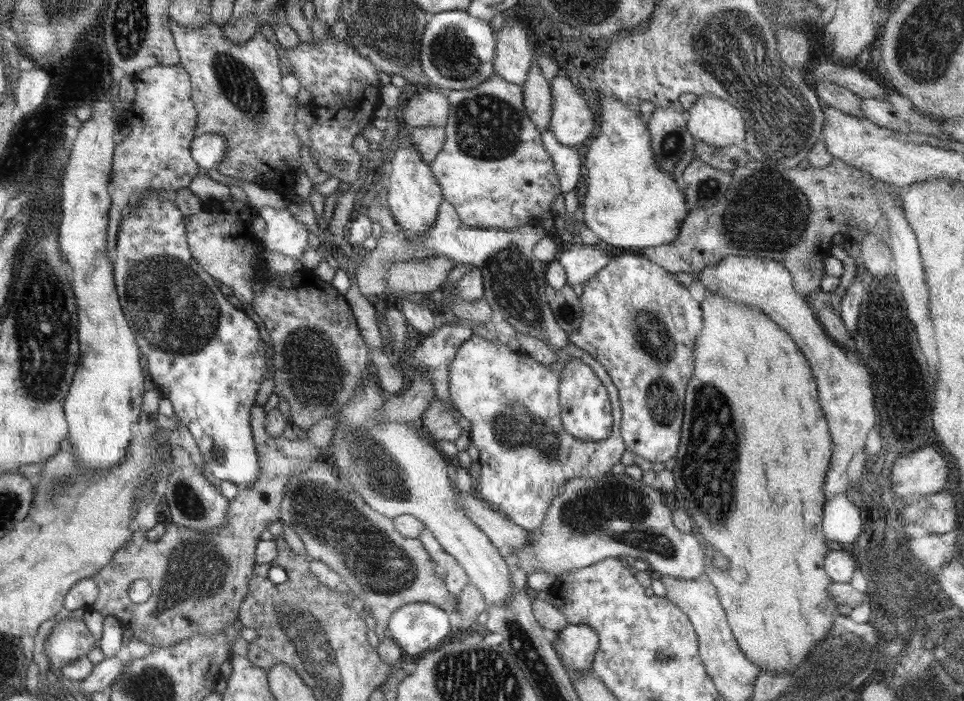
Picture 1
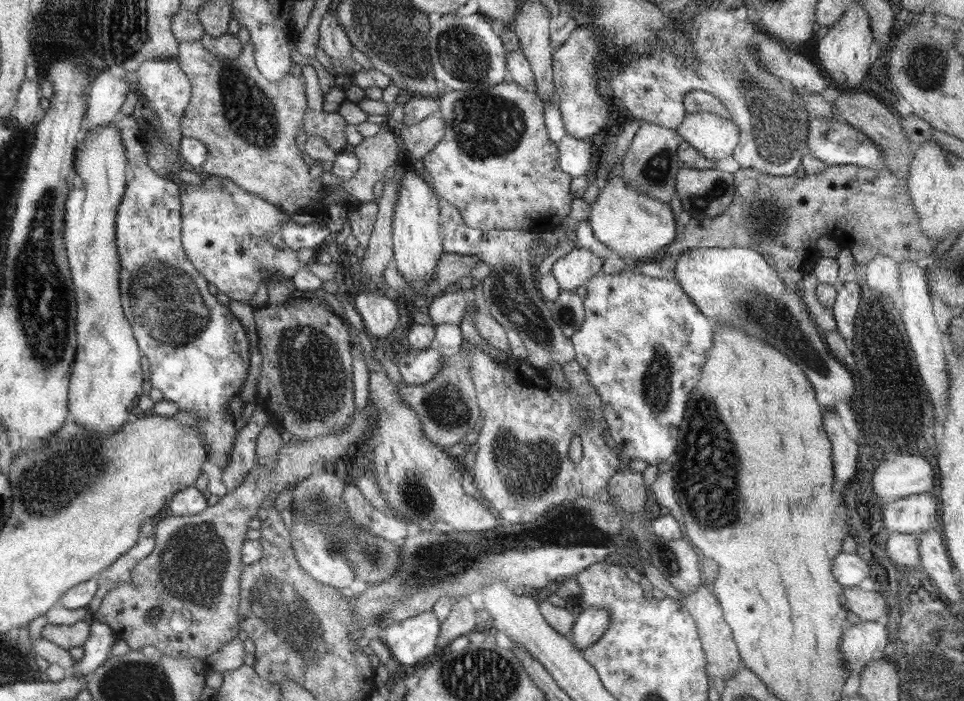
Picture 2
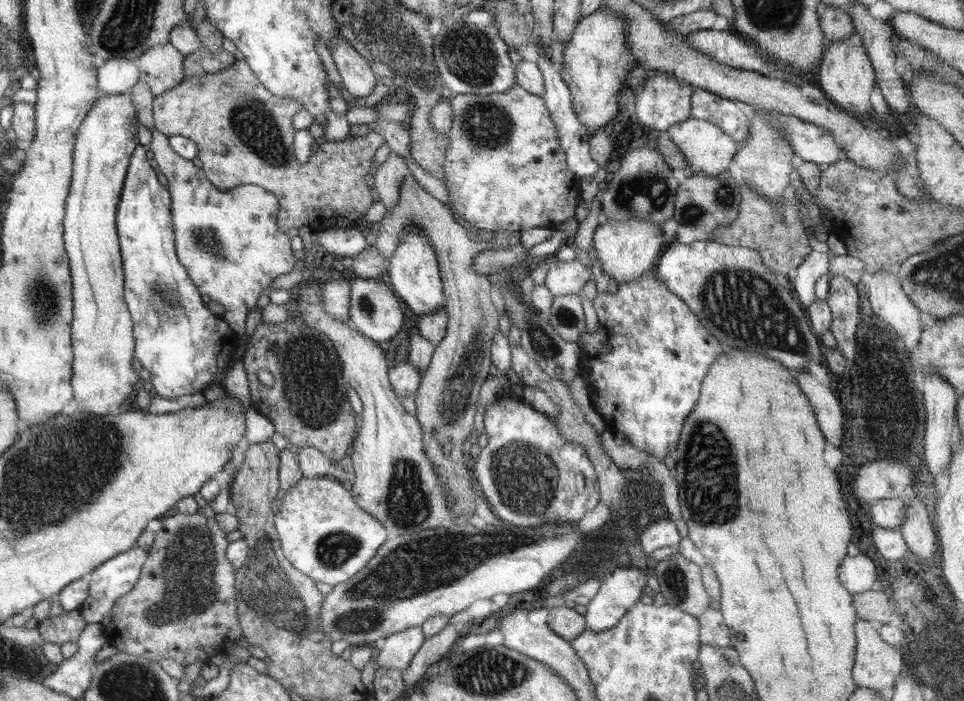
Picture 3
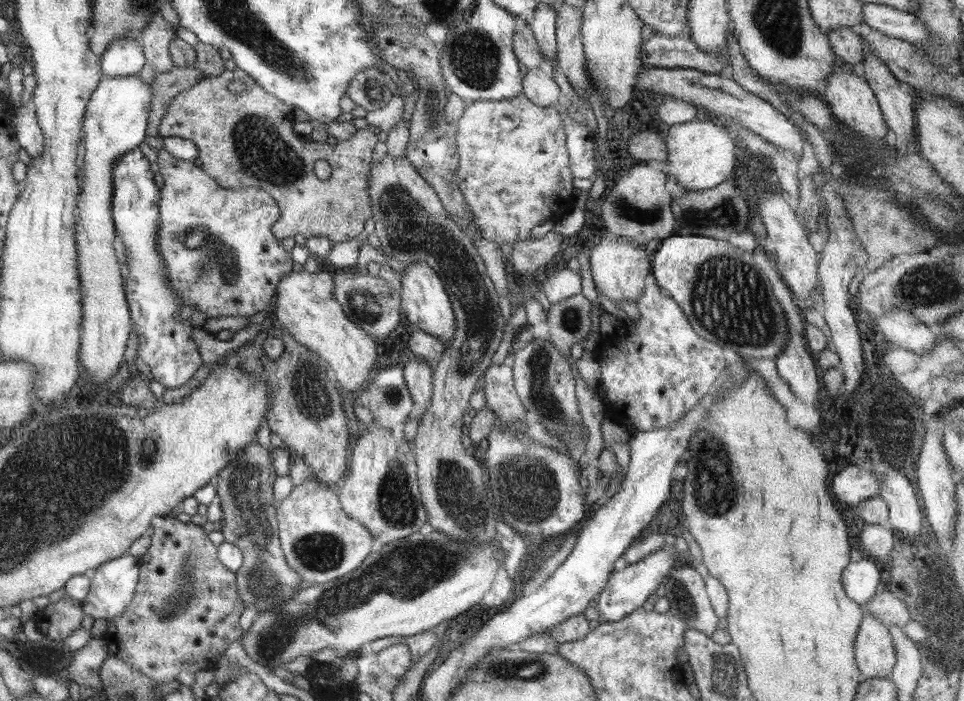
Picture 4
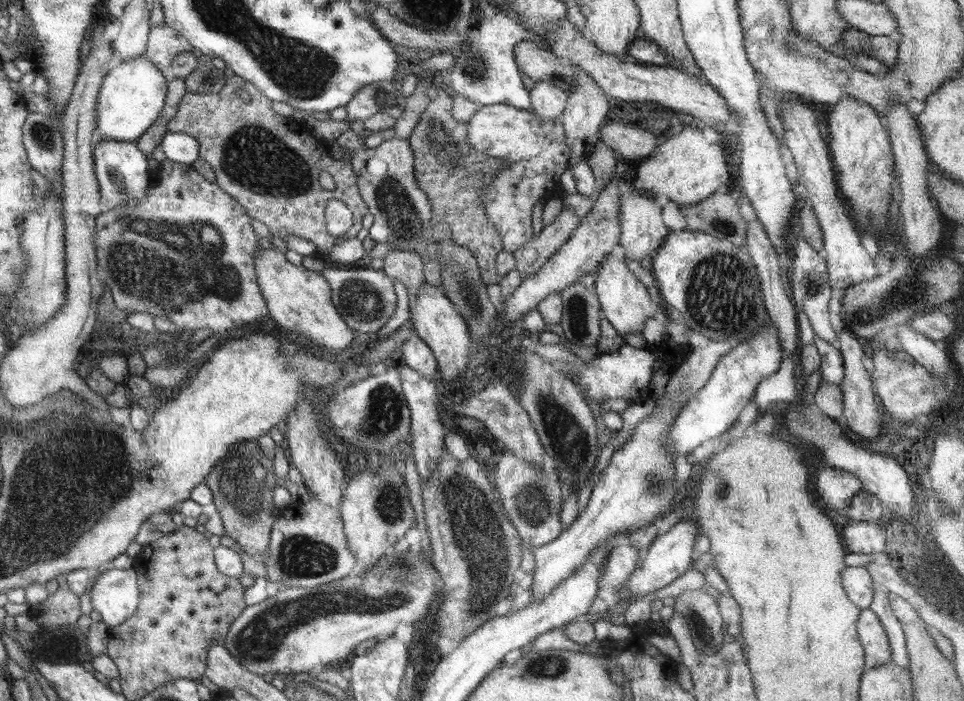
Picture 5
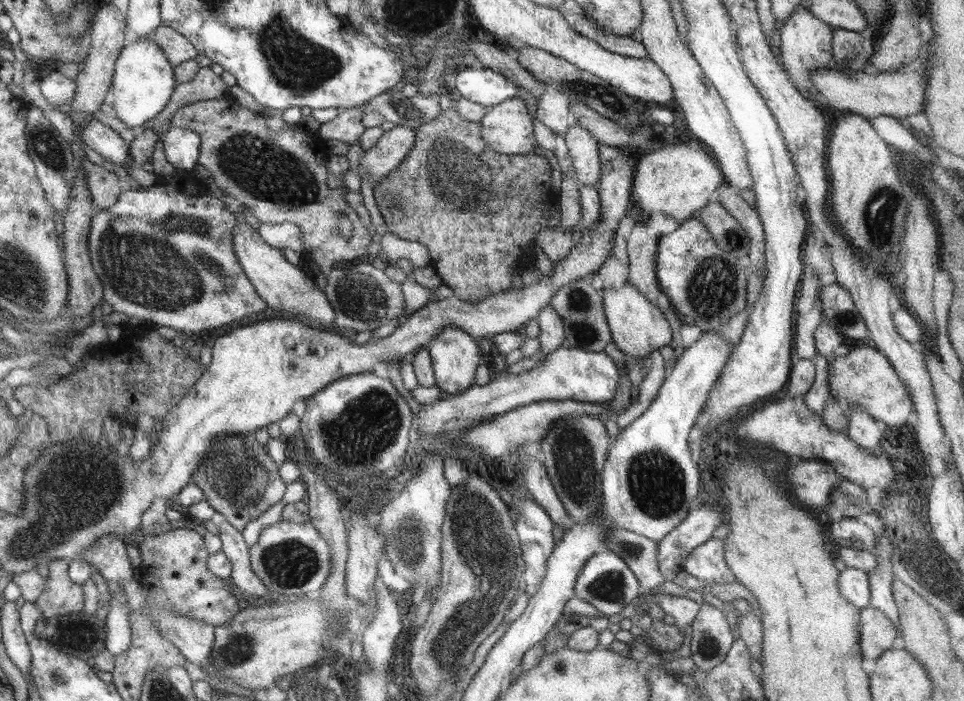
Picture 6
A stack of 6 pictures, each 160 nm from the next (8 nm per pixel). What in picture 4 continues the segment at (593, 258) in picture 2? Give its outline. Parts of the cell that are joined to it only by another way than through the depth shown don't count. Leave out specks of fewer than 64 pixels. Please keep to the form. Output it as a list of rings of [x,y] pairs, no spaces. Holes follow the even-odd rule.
[[[566,267],[550,278],[540,278],[539,287],[551,304],[565,301],[569,296],[582,293],[581,275]]]

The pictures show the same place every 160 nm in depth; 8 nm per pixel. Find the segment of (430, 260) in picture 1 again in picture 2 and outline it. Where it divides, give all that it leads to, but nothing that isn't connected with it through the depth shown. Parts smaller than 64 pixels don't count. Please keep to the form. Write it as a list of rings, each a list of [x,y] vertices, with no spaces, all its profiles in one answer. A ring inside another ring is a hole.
[[[442,252],[434,281],[442,290],[452,289],[466,283],[478,263],[479,258],[472,255]]]

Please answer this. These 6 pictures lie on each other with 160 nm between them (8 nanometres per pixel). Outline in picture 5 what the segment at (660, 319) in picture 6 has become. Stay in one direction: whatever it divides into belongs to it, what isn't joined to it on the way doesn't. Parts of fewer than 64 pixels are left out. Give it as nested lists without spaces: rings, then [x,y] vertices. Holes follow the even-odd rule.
[[[609,254],[606,260],[599,264],[594,274],[596,277],[594,289],[599,298],[601,310],[606,320],[614,326],[621,337],[636,332],[642,333],[646,320],[655,318],[655,314],[659,311],[647,292],[646,286],[629,269],[625,260],[626,258],[617,260]]]

